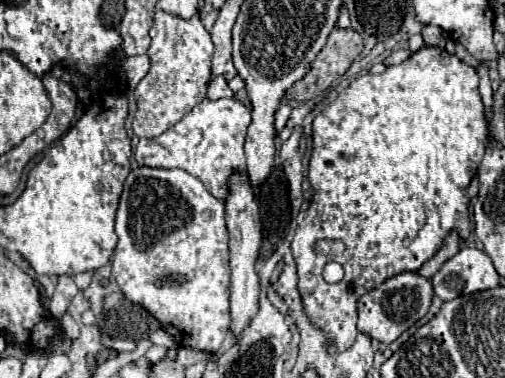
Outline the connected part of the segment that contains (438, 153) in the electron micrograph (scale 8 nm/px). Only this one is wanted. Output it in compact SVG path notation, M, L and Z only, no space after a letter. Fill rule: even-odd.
M421 48L419 52L415 52L409 60L405 60L399 66L389 66L383 74L363 74L359 78L355 78L337 98L335 102L331 102L315 120L313 120L313 156L309 162L309 182L311 182L311 190L313 190L313 198L311 198L311 206L299 214L297 222L297 234L291 242L291 250L297 262L297 272L299 272L299 292L305 304L305 312L309 314L309 318L313 320L315 326L319 326L321 330L325 330L331 336L331 346L329 352L341 352L347 350L357 336L357 300L359 296L363 296L365 292L369 292L371 288L379 286L381 282L385 282L387 278L401 274L401 272L417 272L427 260L431 260L435 256L435 252L441 248L443 240L455 230L459 234L461 240L467 240L471 234L473 224L469 219L469 198L467 198L467 186L471 182L471 178L477 172L477 166L485 154L485 146L489 140L489 132L487 132L487 124L485 124L485 108L481 102L481 94L479 94L479 76L475 72L475 68L471 68L469 64L465 64L463 60L459 60L455 54L449 54L443 48ZM327 262L339 262L345 270L345 276L341 282L337 284L327 284L321 276L323 266Z

